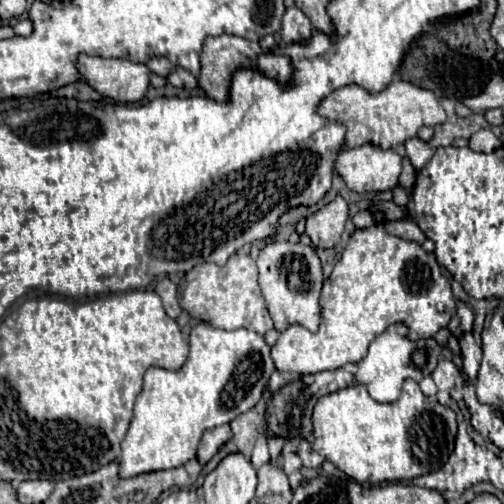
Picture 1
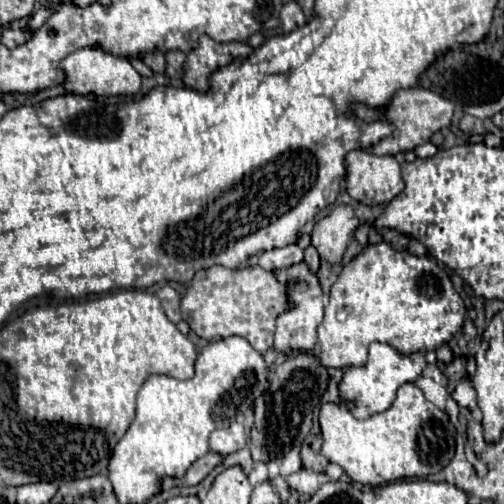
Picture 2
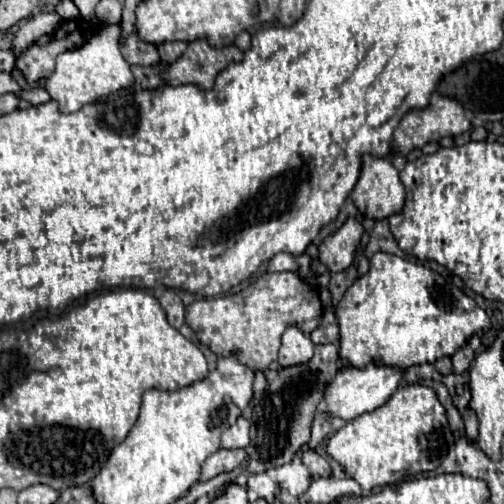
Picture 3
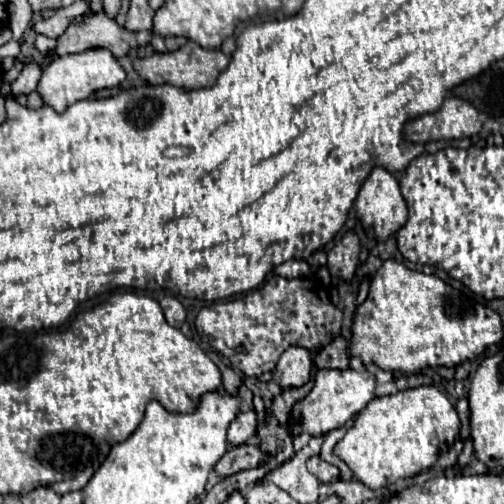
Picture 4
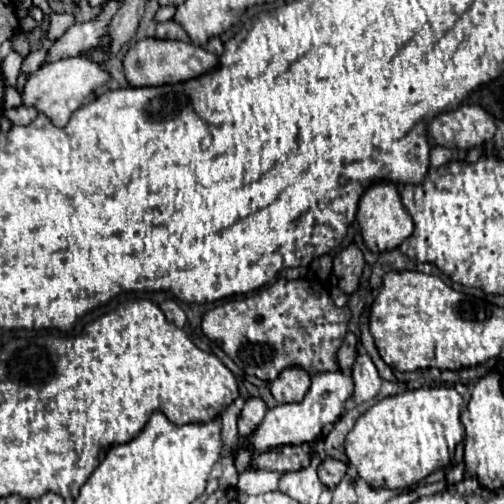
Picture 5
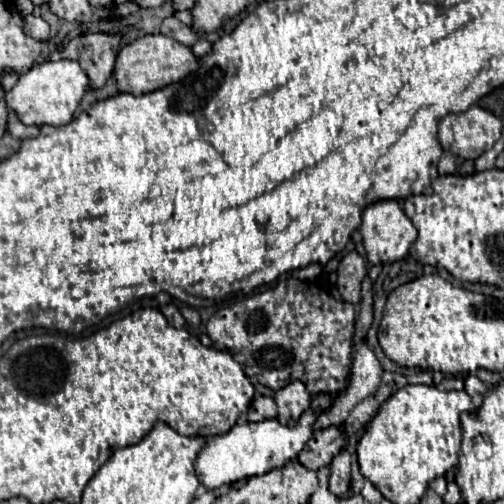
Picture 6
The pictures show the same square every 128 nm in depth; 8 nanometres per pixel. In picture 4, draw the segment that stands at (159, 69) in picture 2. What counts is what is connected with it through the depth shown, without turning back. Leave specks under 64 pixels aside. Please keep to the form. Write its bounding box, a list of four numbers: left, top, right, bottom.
[52,12,152,58]

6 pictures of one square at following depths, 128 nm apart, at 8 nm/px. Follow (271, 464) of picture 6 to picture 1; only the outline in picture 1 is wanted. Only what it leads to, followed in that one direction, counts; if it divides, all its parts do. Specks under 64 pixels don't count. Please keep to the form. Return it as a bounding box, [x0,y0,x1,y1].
[356,324,442,402]

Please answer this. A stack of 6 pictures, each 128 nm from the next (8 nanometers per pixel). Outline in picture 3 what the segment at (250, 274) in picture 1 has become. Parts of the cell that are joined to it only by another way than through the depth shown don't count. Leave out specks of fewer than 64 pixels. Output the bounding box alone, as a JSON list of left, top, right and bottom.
[186,272,322,370]

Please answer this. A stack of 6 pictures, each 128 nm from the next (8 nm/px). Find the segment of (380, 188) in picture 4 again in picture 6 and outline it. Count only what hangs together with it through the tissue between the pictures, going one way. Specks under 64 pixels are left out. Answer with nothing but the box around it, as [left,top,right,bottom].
[360,200,418,264]

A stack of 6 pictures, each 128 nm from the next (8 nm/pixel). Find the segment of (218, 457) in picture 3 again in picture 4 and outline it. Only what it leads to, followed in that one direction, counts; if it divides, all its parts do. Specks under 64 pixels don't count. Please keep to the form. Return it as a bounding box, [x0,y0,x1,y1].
[214,442,264,478]

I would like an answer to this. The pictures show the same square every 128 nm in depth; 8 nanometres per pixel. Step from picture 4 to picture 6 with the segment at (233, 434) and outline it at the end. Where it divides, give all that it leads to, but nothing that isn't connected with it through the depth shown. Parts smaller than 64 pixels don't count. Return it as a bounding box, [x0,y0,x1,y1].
[248,396,278,422]

